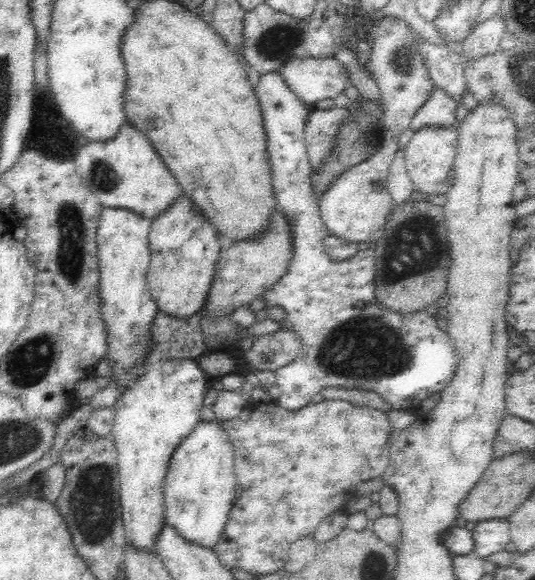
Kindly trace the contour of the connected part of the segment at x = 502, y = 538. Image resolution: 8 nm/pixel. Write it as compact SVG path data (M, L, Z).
M507 519L484 520L476 524L472 531L474 548L470 554L485 560L490 554L509 548L510 531Z

